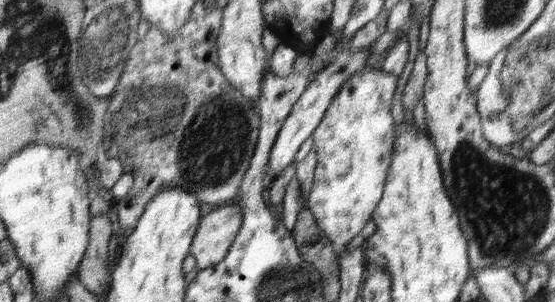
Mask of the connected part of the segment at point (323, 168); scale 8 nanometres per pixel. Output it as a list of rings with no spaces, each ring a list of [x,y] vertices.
[[[378,67],[353,73],[341,85],[313,132],[312,149],[317,153],[317,165],[307,199],[308,209],[337,253],[361,233],[381,199],[395,140],[390,111],[397,85],[398,75],[385,73]]]

